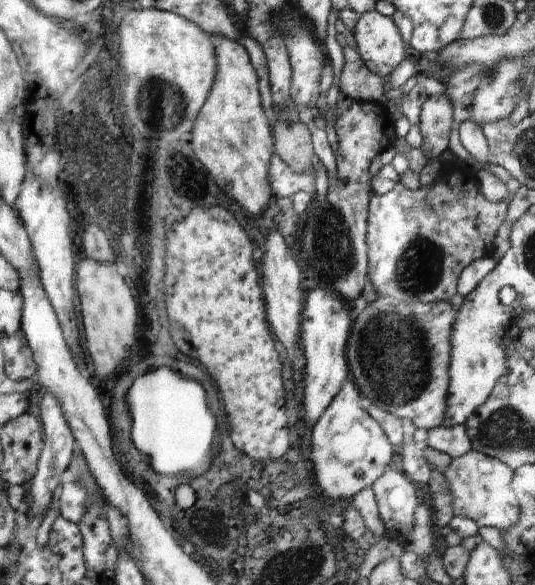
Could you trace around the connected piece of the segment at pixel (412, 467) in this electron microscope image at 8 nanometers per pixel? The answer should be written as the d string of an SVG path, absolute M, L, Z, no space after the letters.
M402 420L403 431L403 474L417 486L428 484L431 479L432 469L428 460L423 456L423 448L413 438L416 426L412 420Z

